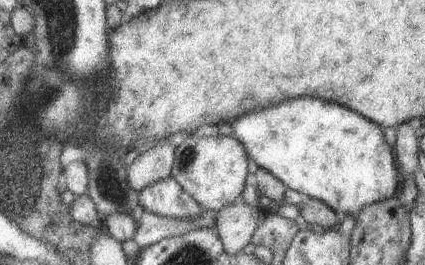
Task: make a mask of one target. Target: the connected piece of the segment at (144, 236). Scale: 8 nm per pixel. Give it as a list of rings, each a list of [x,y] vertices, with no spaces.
[[[206,208],[206,215],[202,215],[200,219],[170,219],[145,210],[140,215],[138,233],[134,240],[142,248],[146,248],[164,239],[172,239],[204,227],[212,228],[214,225],[217,226],[217,220],[214,219],[212,210],[208,208]]]

